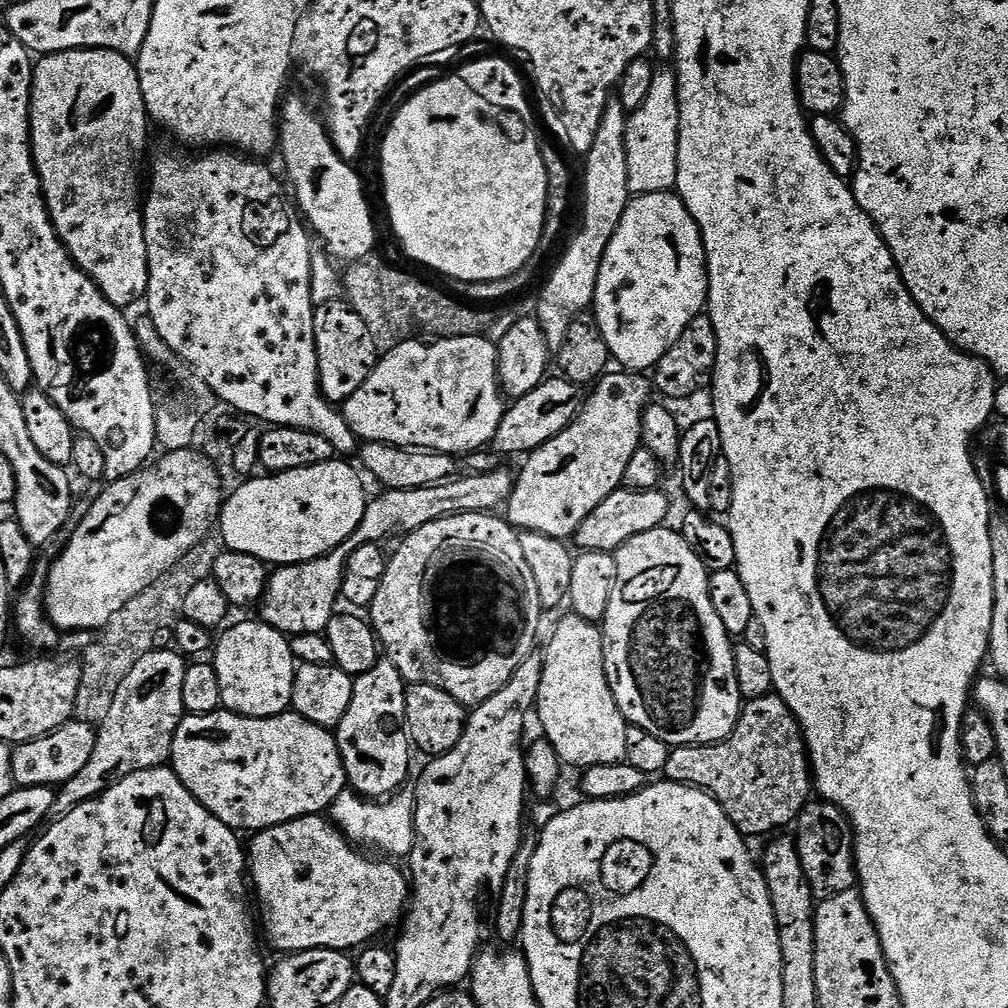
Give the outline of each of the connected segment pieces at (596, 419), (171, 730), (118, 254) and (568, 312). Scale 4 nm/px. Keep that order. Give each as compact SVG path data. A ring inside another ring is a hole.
M612 370L601 376L587 393L574 422L550 442L527 453L528 461L508 495L508 523L517 530L546 534L555 540L575 537L578 526L623 485L626 466L642 447L642 418L653 396L654 384L647 375Z
M153 650L142 658L122 678L118 694L110 705L110 714L96 728L96 745L90 762L83 770L78 770L74 778L59 785L51 815L59 818L70 814L80 804L94 800L106 789L125 780L130 774L165 767L172 758L172 743L180 721L186 713L182 702L182 678L186 678L188 664L185 657L175 650Z
M75 48L69 52L44 54L35 61L32 73L32 157L36 163L36 173L40 175L40 185L44 191L44 201L56 227L56 233L66 250L72 255L72 261L89 276L96 288L114 307L128 310L131 304L145 299L148 294L148 247L144 233L144 210L142 207L142 188L140 192L140 163L144 160L144 151L148 148L148 128L150 117L142 94L136 65L129 57L120 52L105 48Z
M619 98L609 100L598 128L598 134L594 138L594 146L586 154L585 160L588 161L584 164L584 217L580 220L580 229L577 230L576 237L569 242L564 257L556 264L556 269L549 274L548 281L540 292L540 301L534 309L535 318L542 326L542 332L546 334L546 342L553 350L559 350L562 342L566 342L566 334L569 333L570 324L574 322L574 318L585 315L593 307L598 286L598 270L602 266L606 246L610 246L610 238L614 238L630 199L628 163L626 162L626 126L629 115Z

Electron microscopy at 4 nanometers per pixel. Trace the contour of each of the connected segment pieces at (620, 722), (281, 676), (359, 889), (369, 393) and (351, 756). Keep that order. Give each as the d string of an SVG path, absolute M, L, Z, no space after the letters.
M567 614L556 624L548 648L543 649L544 669L542 682L538 686L535 715L540 715L544 727L543 739L552 744L565 765L573 764L577 770L618 764L626 761L626 730L630 727L614 702L614 694L608 685L604 669L604 634L593 621L575 614Z
M256 618L244 620L241 624L234 625L233 628L227 628L225 627L219 633L214 644L214 663L218 683L222 686L223 707L229 712L236 712L239 716L250 718L270 718L289 711L292 706L292 691L298 667L297 660L292 656L289 637Z
M323 815L303 816L297 820L291 820L285 824L279 824L273 828L263 828L261 832L251 837L252 848L247 853L246 860L250 865L250 884L254 889L254 896L260 899L260 912L264 915L264 932L268 940L277 948L277 953L291 954L302 950L314 950L315 948L338 948L341 950L356 950L367 945L379 932L387 928L395 929L403 921L406 909L410 903L410 880L403 871L400 872L392 864L356 864L356 852L347 836L332 823L331 819Z
M487 335L482 336L463 336L462 338L450 338L449 340L432 340L425 342L420 338L404 338L399 341L388 353L381 355L377 359L374 370L350 399L344 401L342 411L350 430L356 436L357 441L370 444L392 444L396 448L415 448L417 450L427 450L430 452L445 452L447 456L457 458L463 457L463 452L476 452L479 448L488 448L492 439L498 434L498 426L502 422L506 411L505 393L500 387L500 371L496 365L497 345L493 343Z
M387 658L376 661L369 672L353 679L354 698L350 698L350 706L342 718L342 722L334 730L336 745L342 754L342 762L346 770L348 788L365 798L388 798L401 791L408 780L408 767L412 764L414 745L408 735L406 722L406 694L408 693L404 675Z

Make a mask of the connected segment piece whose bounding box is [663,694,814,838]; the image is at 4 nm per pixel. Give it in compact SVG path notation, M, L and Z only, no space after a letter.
M775 694L749 700L743 705L740 720L731 736L716 744L682 744L672 748L663 775L676 784L689 784L710 793L726 810L730 822L746 838L764 836L775 828L795 825L803 808L809 804L814 792L812 770L808 762L808 748L804 744L804 733L794 718L790 706Z

